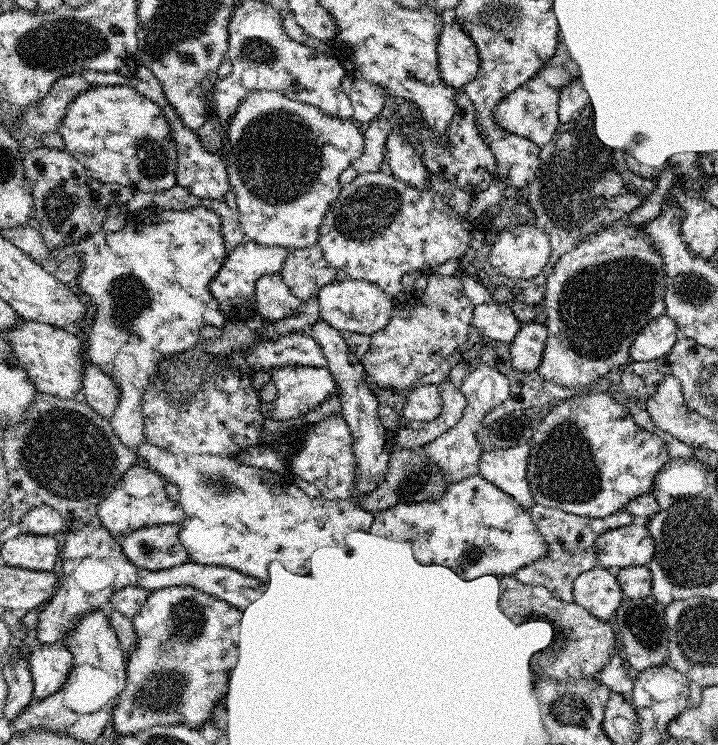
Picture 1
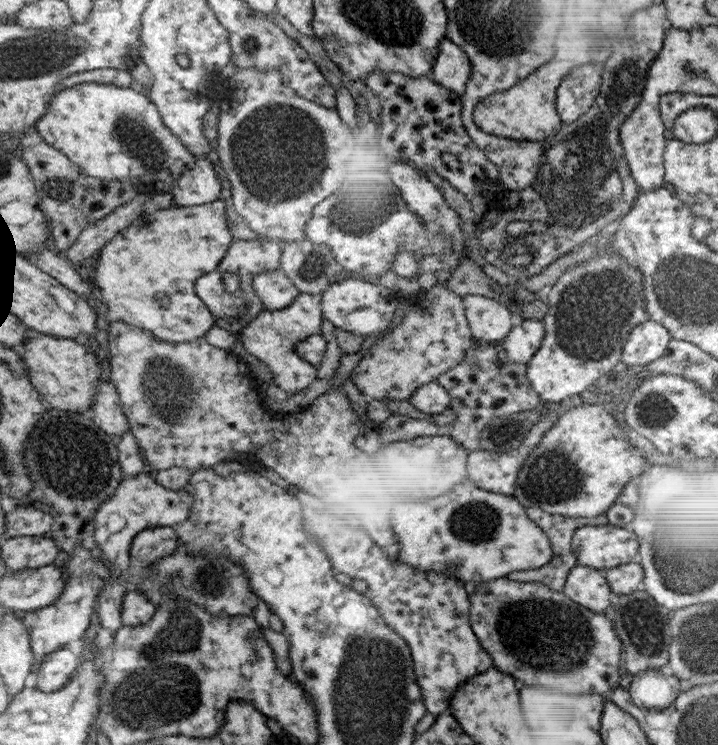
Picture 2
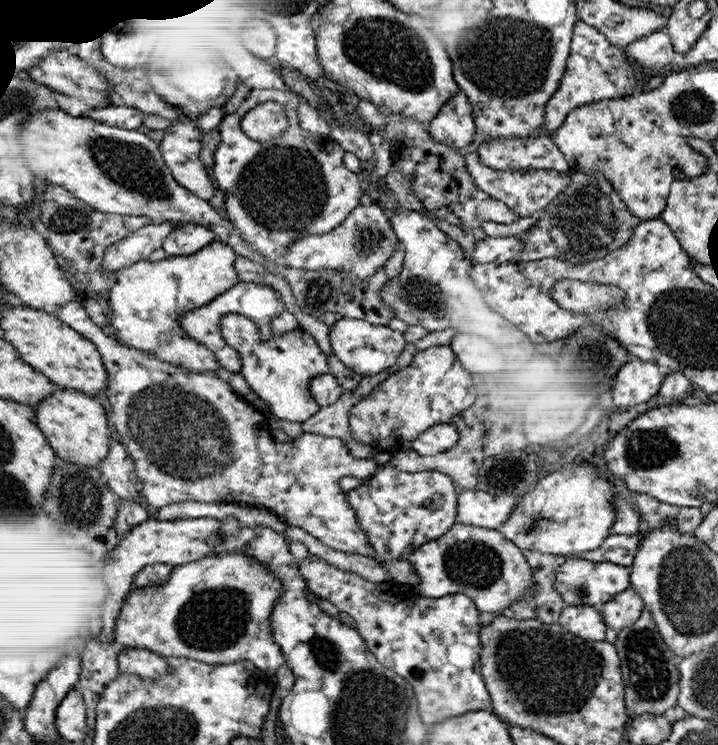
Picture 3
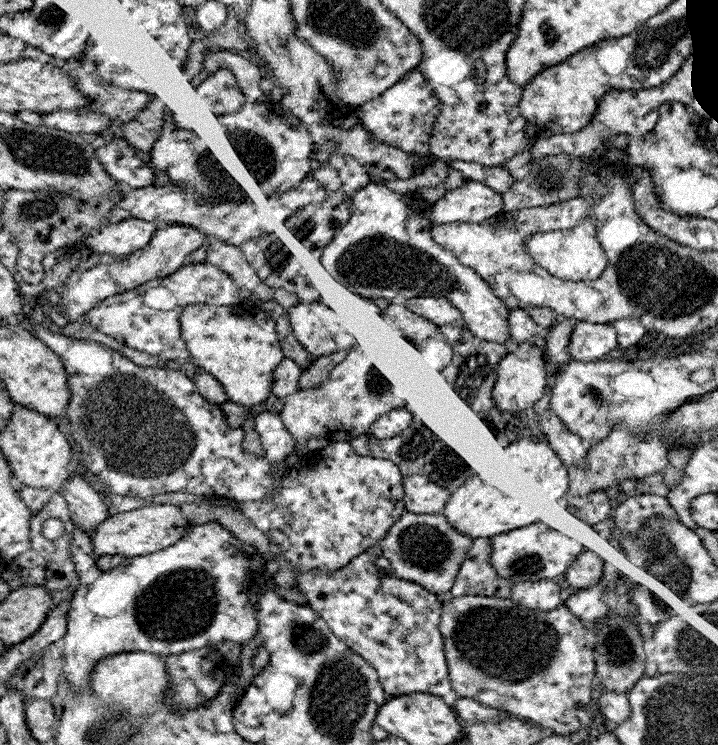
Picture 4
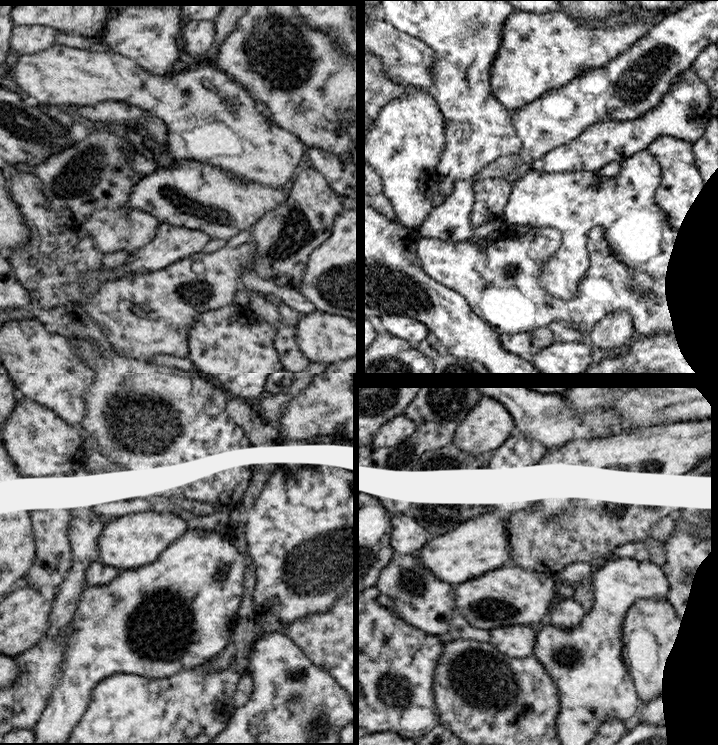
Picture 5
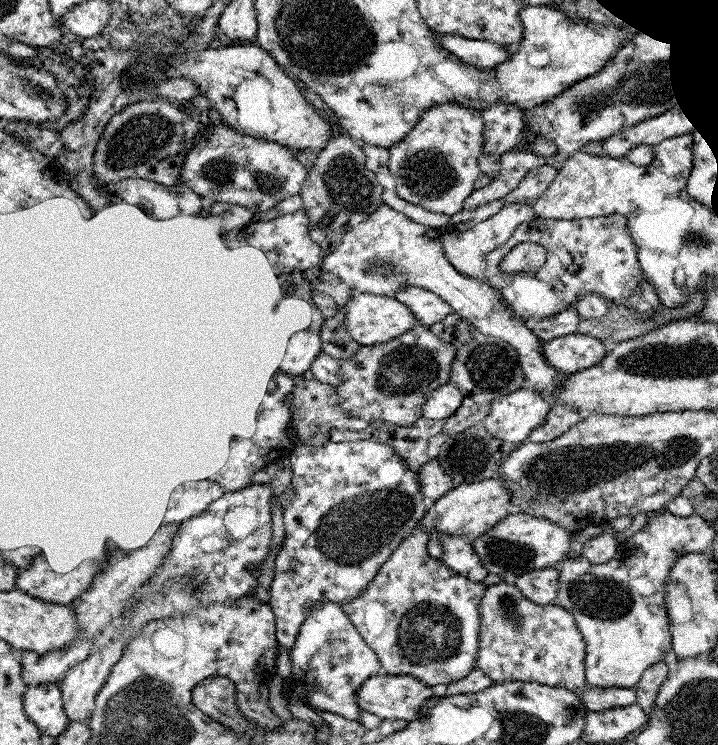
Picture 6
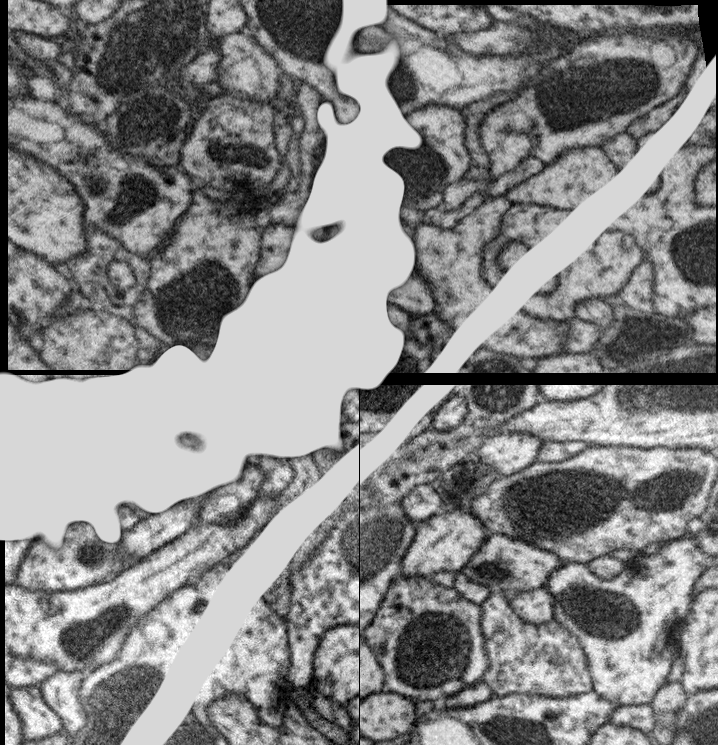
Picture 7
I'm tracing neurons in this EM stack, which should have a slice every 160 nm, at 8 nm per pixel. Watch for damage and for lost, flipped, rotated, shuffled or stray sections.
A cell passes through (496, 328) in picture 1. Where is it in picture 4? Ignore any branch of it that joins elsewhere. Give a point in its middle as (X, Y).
(442, 312)

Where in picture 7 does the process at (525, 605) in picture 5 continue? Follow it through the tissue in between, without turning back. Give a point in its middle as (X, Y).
(505, 564)

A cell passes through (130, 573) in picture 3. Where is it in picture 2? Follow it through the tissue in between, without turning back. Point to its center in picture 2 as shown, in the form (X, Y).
(142, 504)

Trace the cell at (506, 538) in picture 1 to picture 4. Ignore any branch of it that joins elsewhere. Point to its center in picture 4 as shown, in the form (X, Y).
(425, 549)

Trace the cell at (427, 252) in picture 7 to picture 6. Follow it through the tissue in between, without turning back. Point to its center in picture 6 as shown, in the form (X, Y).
(468, 250)

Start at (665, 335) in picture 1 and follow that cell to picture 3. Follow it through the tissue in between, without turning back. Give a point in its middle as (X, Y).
(638, 381)

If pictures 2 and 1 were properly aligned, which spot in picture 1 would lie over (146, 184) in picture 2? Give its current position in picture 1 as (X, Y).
(146, 184)

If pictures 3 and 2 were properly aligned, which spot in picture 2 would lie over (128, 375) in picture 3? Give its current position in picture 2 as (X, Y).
(123, 336)

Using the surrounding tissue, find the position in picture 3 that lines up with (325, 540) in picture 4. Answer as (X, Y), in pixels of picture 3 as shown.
(363, 558)

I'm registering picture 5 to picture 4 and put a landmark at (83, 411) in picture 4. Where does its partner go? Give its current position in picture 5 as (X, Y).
(83, 388)

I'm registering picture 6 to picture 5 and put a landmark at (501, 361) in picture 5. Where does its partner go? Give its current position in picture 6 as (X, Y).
(533, 350)

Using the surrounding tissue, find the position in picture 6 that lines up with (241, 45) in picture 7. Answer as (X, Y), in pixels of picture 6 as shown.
(248, 60)

